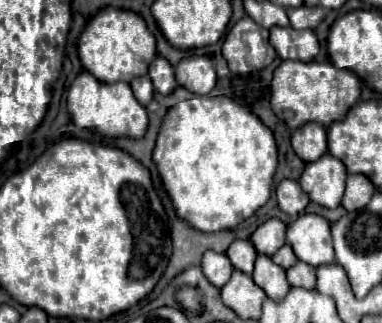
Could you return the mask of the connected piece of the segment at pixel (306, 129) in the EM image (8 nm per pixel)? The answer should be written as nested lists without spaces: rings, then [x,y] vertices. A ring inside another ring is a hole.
[[[307,123],[293,131],[291,145],[301,161],[317,161],[327,153],[327,129],[319,123]]]

